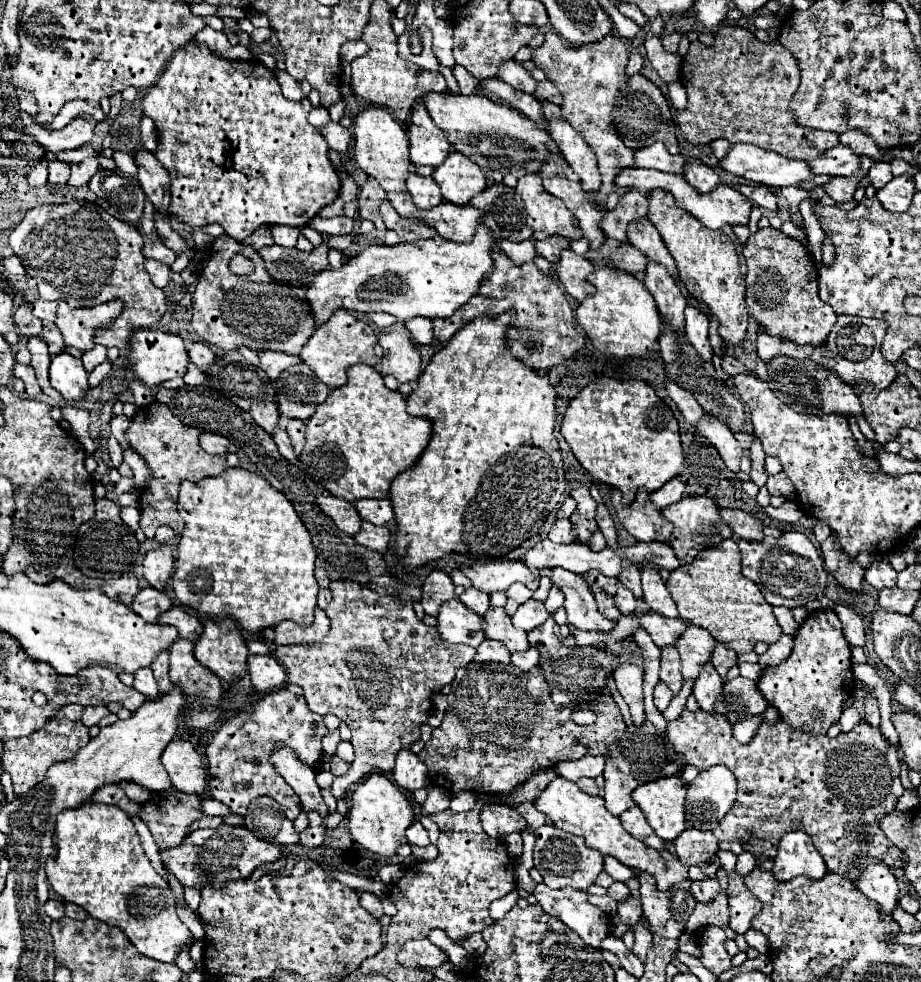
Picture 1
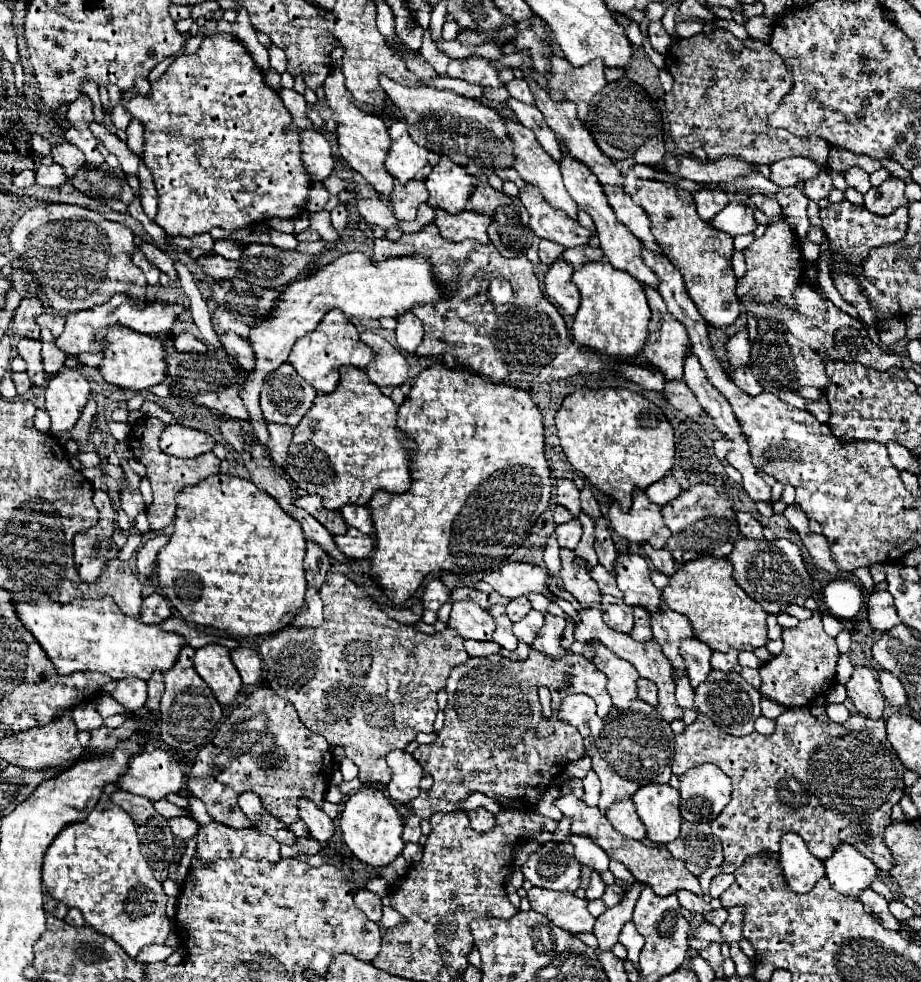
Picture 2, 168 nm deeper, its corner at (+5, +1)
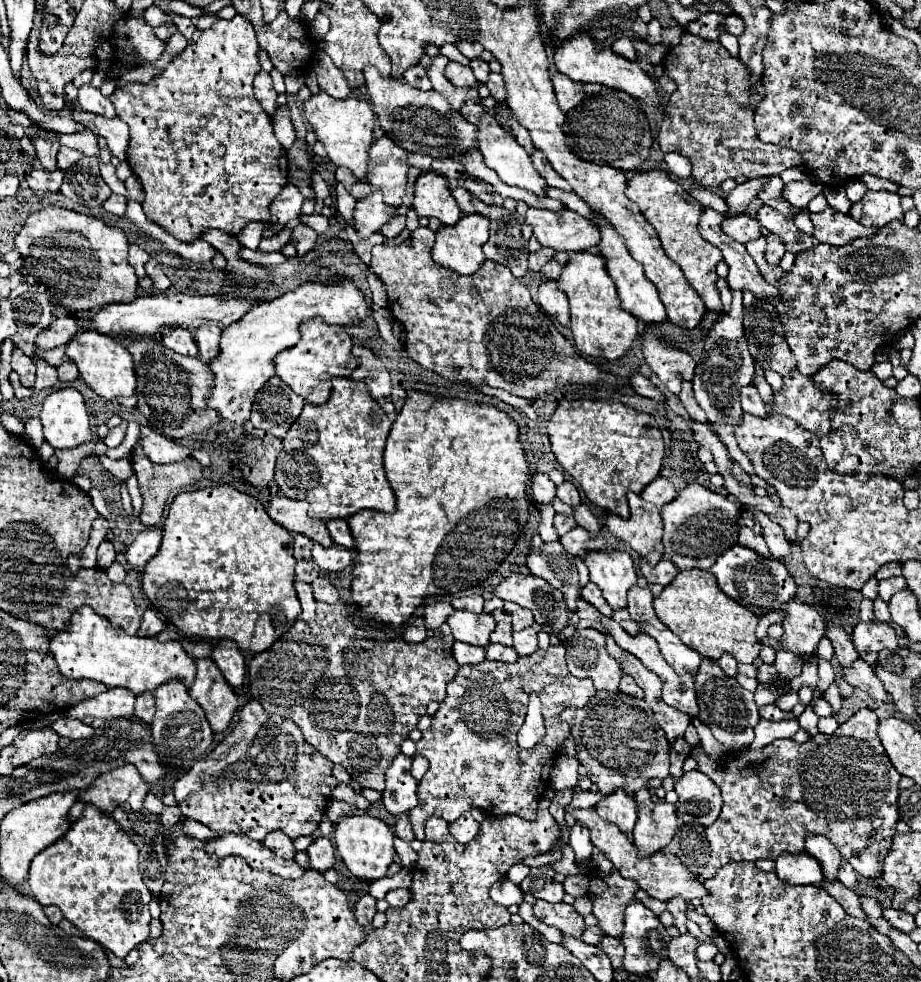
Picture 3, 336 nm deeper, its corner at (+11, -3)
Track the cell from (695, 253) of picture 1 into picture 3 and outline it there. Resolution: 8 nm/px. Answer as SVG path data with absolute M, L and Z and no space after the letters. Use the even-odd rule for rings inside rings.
M658 169L636 173L626 185L626 197L634 201L636 205L640 205L642 215L652 223L652 227L658 233L664 253L684 271L688 283L702 297L706 309L714 313L722 313L720 291L716 287L716 281L718 281L716 265L722 259L722 253L712 243L704 241L698 233L698 219L704 207L688 191L684 191L676 181L672 181L664 171L658 171Z

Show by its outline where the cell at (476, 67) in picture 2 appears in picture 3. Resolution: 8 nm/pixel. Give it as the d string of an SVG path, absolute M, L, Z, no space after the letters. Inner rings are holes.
M448 63L444 75L446 75L456 87L470 89L470 87L476 87L476 85L478 85L472 69L466 67L466 65L460 65L460 63Z

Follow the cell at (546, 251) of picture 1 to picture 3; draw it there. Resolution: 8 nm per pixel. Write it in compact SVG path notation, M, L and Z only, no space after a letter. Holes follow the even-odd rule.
M540 249L536 253L530 253L530 261L528 261L530 271L540 271L552 257L554 257L552 249Z

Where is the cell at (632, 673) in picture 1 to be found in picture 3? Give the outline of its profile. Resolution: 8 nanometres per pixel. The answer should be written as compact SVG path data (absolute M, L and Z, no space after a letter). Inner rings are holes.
M596 629L576 631L566 645L566 663L576 677L588 677L598 691L618 693L622 679L620 665L608 655L604 635Z

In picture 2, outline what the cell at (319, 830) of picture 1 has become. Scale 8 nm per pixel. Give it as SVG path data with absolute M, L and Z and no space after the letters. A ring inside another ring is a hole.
M302 837L302 839L296 839L296 843L292 847L282 847L280 849L282 857L292 857L296 859L298 855L318 855L320 853L320 843L314 841L312 837Z

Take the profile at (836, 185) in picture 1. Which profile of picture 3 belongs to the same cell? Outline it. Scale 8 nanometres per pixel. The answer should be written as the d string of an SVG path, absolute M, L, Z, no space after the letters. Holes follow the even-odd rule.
M812 179L788 183L784 189L784 197L796 207L796 209L806 209L808 201L814 199L818 193L822 193L822 183L816 183Z

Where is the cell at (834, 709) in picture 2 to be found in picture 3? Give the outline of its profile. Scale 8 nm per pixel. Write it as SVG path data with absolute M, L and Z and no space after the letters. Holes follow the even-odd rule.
M820 717L818 729L820 729L820 733L832 735L832 733L838 729L838 719L836 719L836 717Z

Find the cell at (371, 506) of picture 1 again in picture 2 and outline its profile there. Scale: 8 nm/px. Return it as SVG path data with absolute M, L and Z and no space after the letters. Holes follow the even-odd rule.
M346 505L346 507L340 509L340 515L342 515L342 519L346 521L348 527L354 527L360 533L372 535L374 525L372 525L372 515L370 515L368 507L362 507L362 505Z

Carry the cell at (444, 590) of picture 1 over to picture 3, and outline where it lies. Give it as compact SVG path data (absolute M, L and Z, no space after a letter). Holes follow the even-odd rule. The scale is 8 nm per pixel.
M434 601L434 603L428 603L424 607L424 625L428 631L432 629L438 629L446 617L454 611L454 607L450 603L444 603L444 601Z

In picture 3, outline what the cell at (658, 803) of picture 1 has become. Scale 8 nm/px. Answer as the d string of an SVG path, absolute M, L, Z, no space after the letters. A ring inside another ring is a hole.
M640 789L634 795L638 805L638 823L632 831L634 845L642 857L662 851L674 837L676 811L674 805L656 799L648 789Z

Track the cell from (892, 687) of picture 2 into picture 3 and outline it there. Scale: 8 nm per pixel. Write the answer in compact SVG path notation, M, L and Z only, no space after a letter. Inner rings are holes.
M858 659L856 665L852 665L852 669L842 669L842 675L850 685L862 689L876 701L892 699L890 693L886 693L886 689L880 685L880 679L876 677L876 671L872 669L872 665L868 665L864 659Z

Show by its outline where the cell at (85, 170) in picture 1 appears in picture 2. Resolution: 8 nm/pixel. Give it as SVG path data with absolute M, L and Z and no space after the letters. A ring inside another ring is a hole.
M58 143L58 145L52 145L52 159L54 159L54 163L64 167L66 177L72 177L82 167L84 153L78 151L70 143Z

